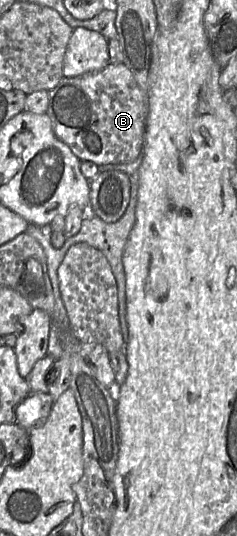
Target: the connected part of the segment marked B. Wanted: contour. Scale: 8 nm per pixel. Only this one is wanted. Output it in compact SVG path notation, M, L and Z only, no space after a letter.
M108 63L103 69L99 71L83 74L77 77L67 78L63 76L60 82L49 91L49 101L46 113L52 121L55 136L67 144L73 154L76 155L80 160L92 161L96 165L130 163L142 153L144 143L145 118L147 114L147 94L144 93L138 86L133 74L123 63Z

